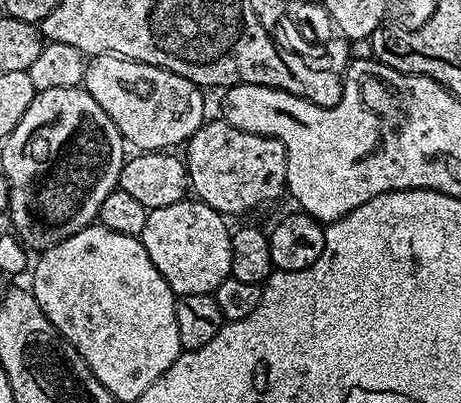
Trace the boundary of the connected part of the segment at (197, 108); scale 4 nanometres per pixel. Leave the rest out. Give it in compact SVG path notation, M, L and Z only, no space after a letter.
M98 53L88 61L82 86L87 93L110 115L114 127L124 136L129 146L137 145L140 151L172 151L187 143L206 120L201 86L169 69L131 61L129 57L117 57L115 53Z

